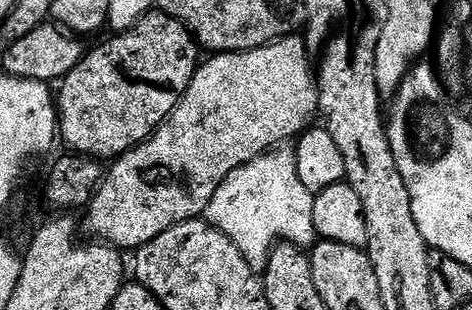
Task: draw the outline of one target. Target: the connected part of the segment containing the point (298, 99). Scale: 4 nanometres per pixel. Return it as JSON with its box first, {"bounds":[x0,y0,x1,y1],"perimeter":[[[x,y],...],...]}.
{"bounds":[83,36,319,252],"perimeter":[[[301,36],[278,38],[277,41],[270,42],[269,45],[260,46],[254,50],[217,52],[210,57],[213,58],[210,62],[202,61],[198,65],[197,71],[194,72],[191,84],[187,88],[187,92],[182,96],[180,104],[170,112],[169,119],[157,129],[152,138],[148,138],[147,141],[133,146],[110,165],[113,166],[110,170],[108,167],[107,173],[102,177],[101,187],[93,194],[93,198],[89,201],[89,205],[84,211],[84,214],[86,213],[85,222],[83,218],[84,229],[86,226],[93,233],[92,237],[100,240],[102,243],[118,247],[125,252],[128,252],[128,250],[130,252],[136,251],[151,240],[155,240],[155,236],[167,232],[167,228],[175,228],[175,224],[183,224],[193,218],[201,218],[204,215],[205,209],[211,204],[211,196],[215,196],[215,191],[219,188],[219,184],[223,184],[223,180],[227,180],[227,176],[231,176],[231,172],[235,172],[235,168],[239,168],[243,164],[255,160],[261,154],[266,154],[267,151],[296,139],[304,134],[306,130],[310,129],[312,122],[309,121],[315,116],[318,117],[319,114],[317,80],[314,67],[309,67],[310,47],[307,45],[304,37],[297,37]]]}

